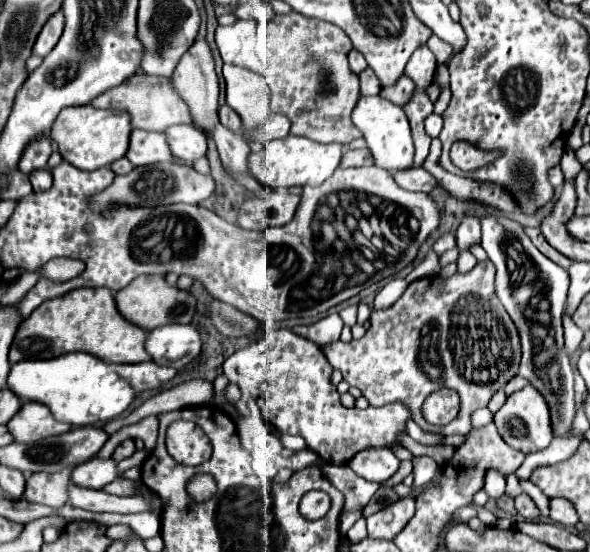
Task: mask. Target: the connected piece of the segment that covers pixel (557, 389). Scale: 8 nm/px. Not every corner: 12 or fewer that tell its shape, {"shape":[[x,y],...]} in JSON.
{"shape":[[480,219],[496,295],[518,327],[520,375],[570,431],[562,337],[568,271],[518,221]]}

